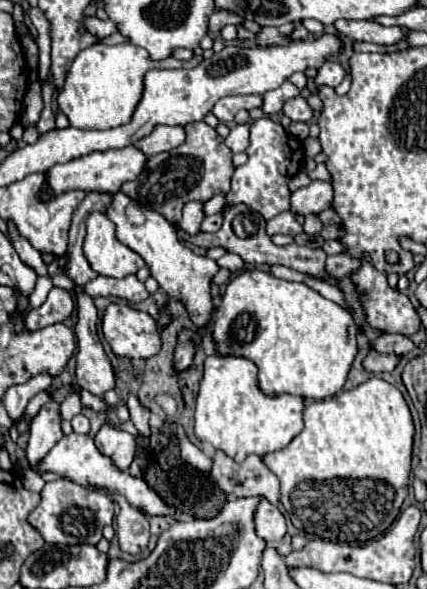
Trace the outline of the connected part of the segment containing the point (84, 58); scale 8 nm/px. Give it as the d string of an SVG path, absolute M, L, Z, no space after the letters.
M97 43L77 53L73 63L65 73L63 87L59 89L57 103L59 109L69 117L69 123L79 129L111 129L123 125L131 119L141 93L143 93L143 75L149 69L175 69L175 67L195 67L201 57L193 55L189 61L177 61L173 57L153 61L143 47L121 43L105 45Z

